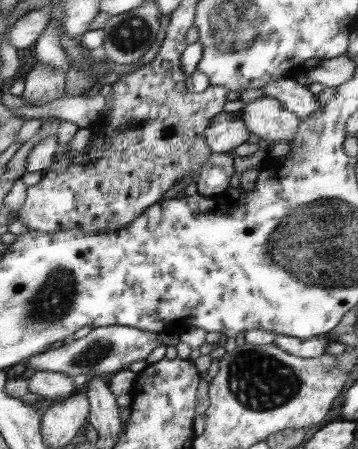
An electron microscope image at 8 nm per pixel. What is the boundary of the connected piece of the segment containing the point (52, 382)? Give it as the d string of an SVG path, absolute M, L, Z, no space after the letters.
M38 370L27 380L31 393L36 393L51 403L66 400L76 393L77 389L72 377L60 372Z

